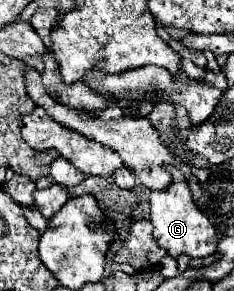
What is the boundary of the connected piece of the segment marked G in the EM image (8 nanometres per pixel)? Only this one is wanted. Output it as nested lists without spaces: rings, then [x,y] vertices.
[[[165,167],[173,175],[173,183],[167,191],[151,191],[151,223],[153,223],[153,237],[157,243],[167,249],[167,253],[177,259],[179,255],[189,255],[191,259],[205,259],[217,253],[217,231],[213,223],[197,211],[197,205],[191,199],[191,189],[177,167]]]

